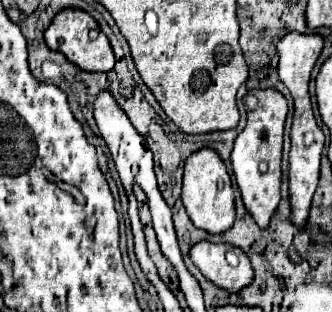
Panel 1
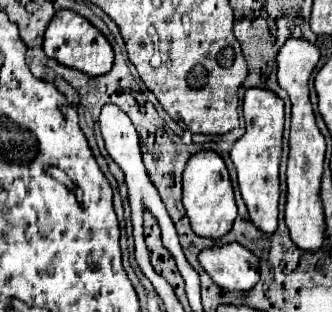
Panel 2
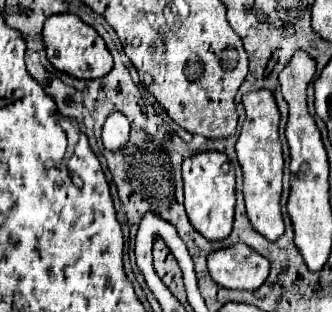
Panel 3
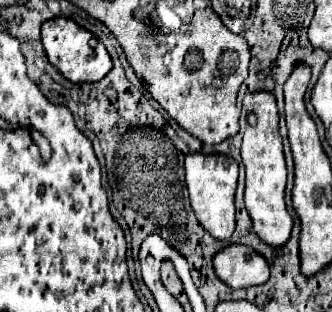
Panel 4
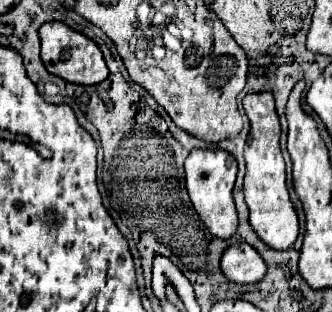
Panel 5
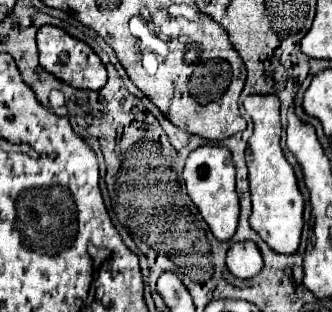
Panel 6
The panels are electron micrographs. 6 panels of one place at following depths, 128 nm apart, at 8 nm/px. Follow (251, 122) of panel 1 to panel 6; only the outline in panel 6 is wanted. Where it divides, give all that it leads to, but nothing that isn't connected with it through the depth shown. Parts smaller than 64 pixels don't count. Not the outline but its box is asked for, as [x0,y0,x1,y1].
[244,94,304,254]

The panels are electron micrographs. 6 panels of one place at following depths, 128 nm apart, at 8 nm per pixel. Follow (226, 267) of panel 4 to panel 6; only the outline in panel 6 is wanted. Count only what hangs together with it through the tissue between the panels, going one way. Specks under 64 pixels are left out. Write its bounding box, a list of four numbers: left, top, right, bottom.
[226,242,262,280]

